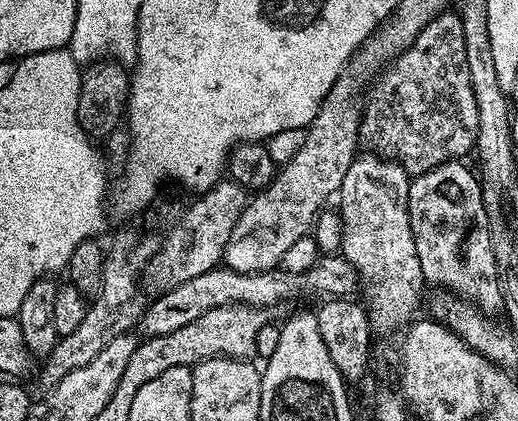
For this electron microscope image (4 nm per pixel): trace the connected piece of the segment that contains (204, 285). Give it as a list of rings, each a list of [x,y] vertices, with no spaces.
[[[335,252],[320,257],[319,261],[313,264],[313,268],[296,274],[285,272],[281,268],[256,274],[242,274],[236,270],[216,268],[201,276],[193,276],[193,280],[185,280],[185,284],[173,288],[168,295],[146,303],[143,315],[137,323],[137,330],[140,330],[139,334],[143,338],[156,338],[169,332],[177,332],[177,328],[185,328],[185,324],[197,320],[197,316],[205,316],[205,312],[221,308],[225,304],[240,302],[246,306],[272,308],[271,306],[277,305],[278,302],[285,302],[298,294],[323,294],[322,296],[341,298],[354,295],[356,290],[357,275],[353,264],[349,264],[347,258]]]

